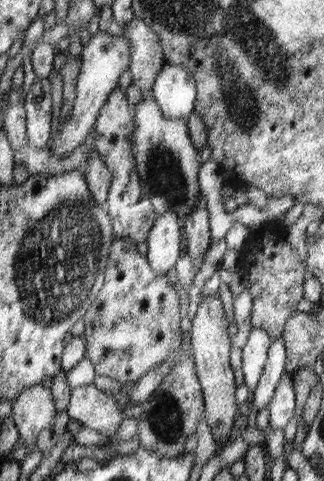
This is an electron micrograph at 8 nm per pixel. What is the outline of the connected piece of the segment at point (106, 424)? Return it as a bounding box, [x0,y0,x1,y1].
[66,385,126,440]

